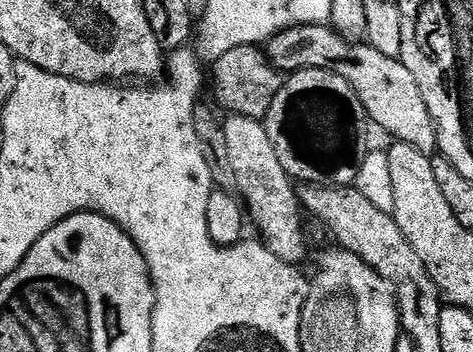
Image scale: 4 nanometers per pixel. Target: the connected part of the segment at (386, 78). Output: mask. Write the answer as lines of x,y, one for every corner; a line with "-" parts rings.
303,24
287,28
269,39
267,53
273,65
282,72
330,70
343,76
343,80
351,84
355,96
359,96
370,123
376,129
378,126
386,130
390,139
411,144
424,154
432,155
437,150
437,128
431,120
431,112
427,112
423,92
419,92
415,76
407,72
400,58
383,56
383,52
364,41
349,42
328,24

